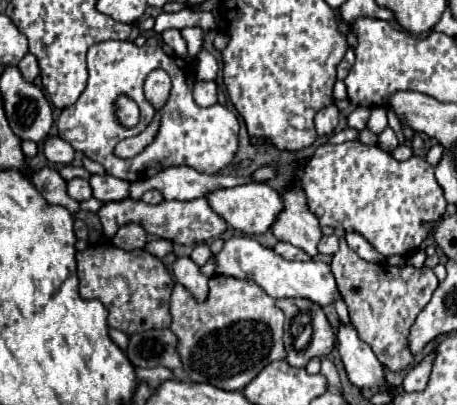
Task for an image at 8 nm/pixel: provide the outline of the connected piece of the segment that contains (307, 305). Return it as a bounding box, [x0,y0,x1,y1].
[277,298,335,368]

